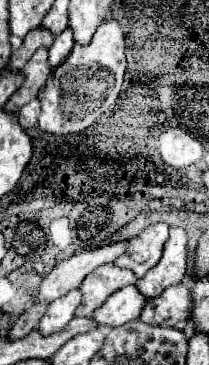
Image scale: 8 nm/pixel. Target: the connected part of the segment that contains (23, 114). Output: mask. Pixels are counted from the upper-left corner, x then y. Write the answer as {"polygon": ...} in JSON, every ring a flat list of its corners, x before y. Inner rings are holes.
{"polygon":[[35,98,35,100,31,100,29,104,25,104,25,108,21,108,19,110,19,124,27,130,27,128,33,128,35,124,37,124,37,116,39,116,39,112,41,112,41,104,39,104,39,100]]}

